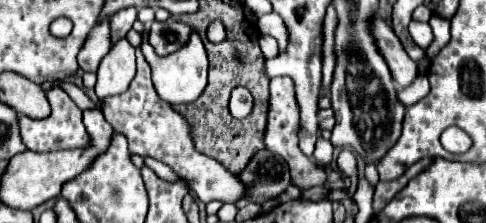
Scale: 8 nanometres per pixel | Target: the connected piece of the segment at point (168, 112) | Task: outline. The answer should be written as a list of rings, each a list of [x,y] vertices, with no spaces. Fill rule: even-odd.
[[[136,48],[136,62],[138,62],[138,72],[130,88],[120,96],[110,96],[100,102],[100,110],[104,112],[104,118],[108,120],[108,124],[112,124],[116,132],[122,132],[126,136],[130,144],[130,152],[140,156],[152,156],[168,164],[180,178],[186,178],[190,182],[190,190],[204,204],[210,200],[236,202],[238,198],[242,198],[244,184],[232,172],[228,172],[222,164],[200,154],[194,148],[194,140],[190,134],[192,126],[188,126],[184,116],[180,116],[180,112],[172,108],[172,104],[158,98],[150,80],[150,66],[144,60],[140,48]]]

